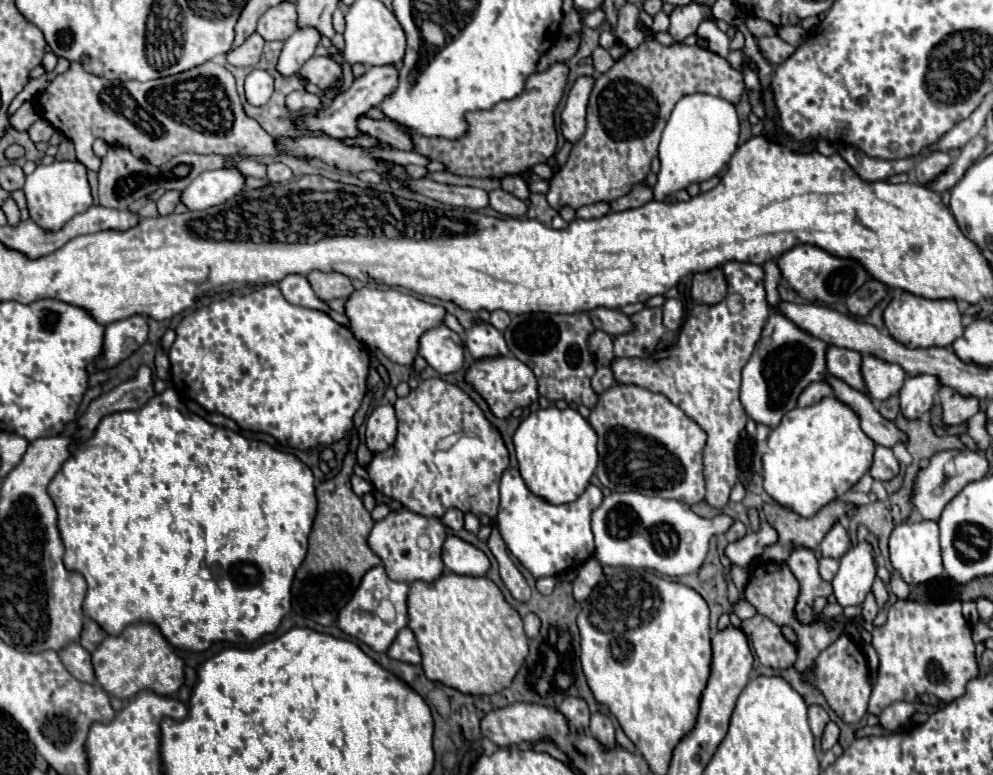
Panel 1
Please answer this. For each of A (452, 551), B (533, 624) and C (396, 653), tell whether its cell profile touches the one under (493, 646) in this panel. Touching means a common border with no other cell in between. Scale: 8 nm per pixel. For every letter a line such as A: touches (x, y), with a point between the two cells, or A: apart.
A: touches (464, 574)
B: touches (523, 630)
C: touches (415, 642)

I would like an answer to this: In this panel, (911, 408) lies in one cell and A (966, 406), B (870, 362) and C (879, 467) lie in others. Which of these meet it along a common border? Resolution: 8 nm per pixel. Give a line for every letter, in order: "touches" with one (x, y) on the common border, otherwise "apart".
A: touches (936, 393)
B: touches (901, 385)
C: apart

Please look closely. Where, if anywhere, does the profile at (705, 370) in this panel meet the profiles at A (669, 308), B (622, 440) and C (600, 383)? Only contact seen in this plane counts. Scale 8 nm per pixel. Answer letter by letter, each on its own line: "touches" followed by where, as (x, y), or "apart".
A: touches (682, 323)
B: touches (686, 415)
C: touches (612, 374)

